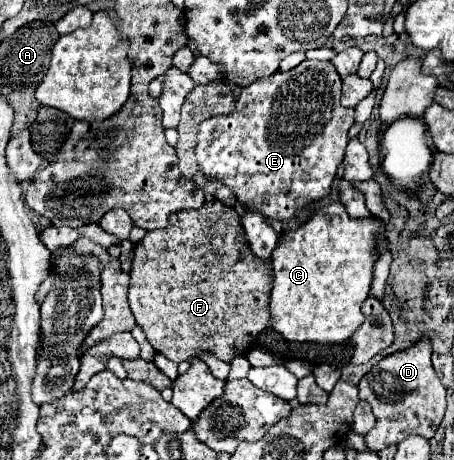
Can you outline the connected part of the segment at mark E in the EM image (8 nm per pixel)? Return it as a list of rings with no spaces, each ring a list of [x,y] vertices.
[[[303,60],[297,68],[289,70],[289,72],[275,72],[273,76],[267,76],[267,78],[261,78],[261,80],[255,80],[253,84],[245,86],[235,102],[235,110],[231,114],[225,114],[225,116],[213,116],[213,118],[207,118],[199,124],[199,132],[197,132],[197,144],[195,144],[195,158],[197,158],[197,164],[201,168],[201,172],[209,178],[209,180],[217,180],[221,184],[225,184],[227,188],[231,188],[237,196],[237,200],[247,208],[247,210],[255,210],[259,212],[261,216],[265,218],[271,218],[271,220],[291,220],[295,214],[299,214],[301,210],[305,210],[305,206],[309,206],[311,202],[321,202],[323,198],[329,196],[331,192],[331,184],[335,180],[335,174],[337,174],[337,168],[339,164],[343,162],[343,154],[345,154],[345,148],[347,148],[347,142],[349,142],[349,128],[353,126],[353,110],[351,108],[343,108],[341,102],[341,78],[335,70],[335,66],[331,62],[319,62],[319,60]]]

